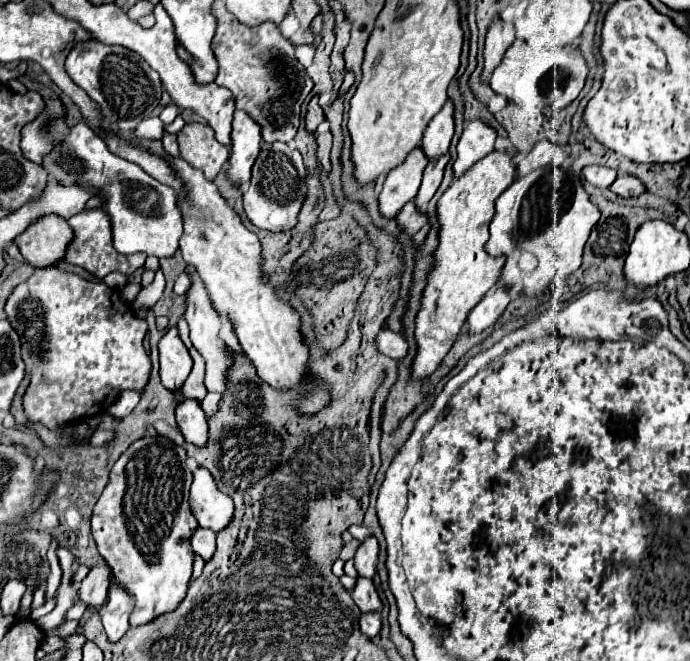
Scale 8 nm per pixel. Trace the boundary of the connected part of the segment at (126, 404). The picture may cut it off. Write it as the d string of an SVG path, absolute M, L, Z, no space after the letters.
M128 389L128 391L122 391L120 397L116 399L116 403L108 409L110 415L114 417L126 417L128 413L134 411L134 407L140 403L140 393L134 391L134 389Z

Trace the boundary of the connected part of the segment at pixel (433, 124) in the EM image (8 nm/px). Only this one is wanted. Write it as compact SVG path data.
M446 101L444 109L428 123L424 139L420 143L420 149L424 151L424 155L428 157L428 161L434 161L436 157L442 157L444 153L448 153L452 135L454 135L452 103Z

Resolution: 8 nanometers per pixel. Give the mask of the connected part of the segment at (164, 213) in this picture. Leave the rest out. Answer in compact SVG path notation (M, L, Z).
M86 121L68 127L68 137L60 137L54 143L52 153L44 157L42 167L48 177L60 181L60 185L84 185L84 189L102 197L102 209L110 217L114 249L118 253L130 255L142 251L154 257L170 257L178 249L178 239L184 231L176 207L176 191L150 177L132 161L112 153L102 137L92 133Z

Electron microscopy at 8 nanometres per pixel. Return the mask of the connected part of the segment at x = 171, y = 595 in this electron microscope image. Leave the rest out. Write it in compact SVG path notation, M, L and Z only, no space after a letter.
M146 435L136 439L128 449L120 455L110 471L108 485L104 487L92 515L92 535L98 545L100 555L108 561L114 571L114 577L122 581L122 585L136 597L134 611L130 615L130 625L144 625L154 617L176 609L176 605L184 599L188 581L192 577L192 545L190 535L198 527L190 505L188 505L188 489L192 483L192 473L184 465L186 449L178 447L170 439L162 435Z

